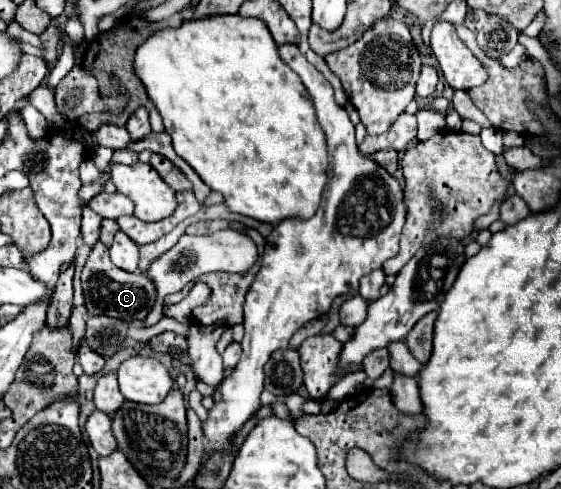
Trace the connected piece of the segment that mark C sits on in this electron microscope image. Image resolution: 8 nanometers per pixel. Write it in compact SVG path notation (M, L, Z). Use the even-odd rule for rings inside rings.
M101 241L93 245L87 257L87 263L81 273L81 283L85 291L85 305L91 315L109 315L123 321L145 319L151 307L155 305L155 297L157 297L157 291L151 279L143 273L127 273L115 267L109 259L109 249Z

